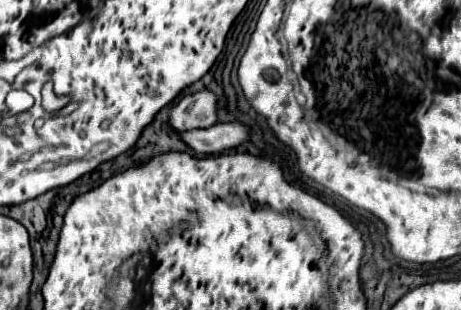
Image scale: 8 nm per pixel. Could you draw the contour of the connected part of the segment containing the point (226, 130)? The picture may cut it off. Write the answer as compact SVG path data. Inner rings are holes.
M232 122L232 124L214 124L210 128L196 128L178 132L180 140L186 142L198 154L220 154L228 148L236 148L248 140L248 128Z

